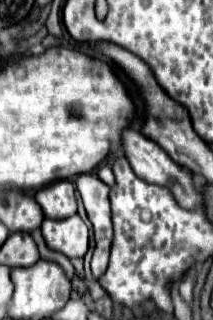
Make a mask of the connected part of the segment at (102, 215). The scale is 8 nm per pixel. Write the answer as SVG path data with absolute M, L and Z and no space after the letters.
M81 174L77 178L77 190L85 204L87 216L93 222L95 230L95 252L91 260L91 272L99 278L107 270L111 238L113 238L113 224L111 224L111 204L109 204L109 186L103 184L93 174Z

